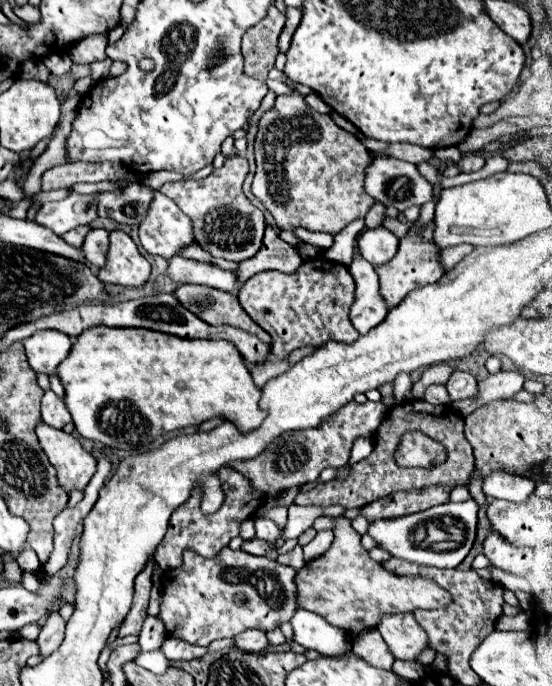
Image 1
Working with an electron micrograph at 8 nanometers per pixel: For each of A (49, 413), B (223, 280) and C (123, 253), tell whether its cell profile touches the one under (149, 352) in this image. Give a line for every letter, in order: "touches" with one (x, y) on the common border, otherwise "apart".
A: touches (68, 409)
B: apart
C: apart

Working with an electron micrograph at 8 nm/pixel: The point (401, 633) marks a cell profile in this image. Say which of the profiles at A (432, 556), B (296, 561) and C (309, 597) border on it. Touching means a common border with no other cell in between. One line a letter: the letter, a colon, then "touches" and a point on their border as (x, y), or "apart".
A: apart
B: apart
C: touches (392, 614)

